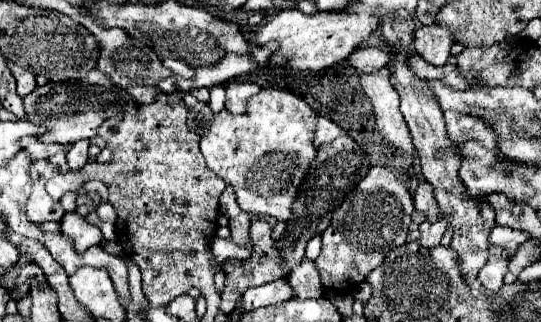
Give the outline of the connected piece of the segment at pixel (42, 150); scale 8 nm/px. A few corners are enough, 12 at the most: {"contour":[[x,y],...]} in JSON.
{"contour":[[34,136],[22,140],[22,148],[32,158],[48,158],[58,152],[68,152],[70,146],[44,144]]}

